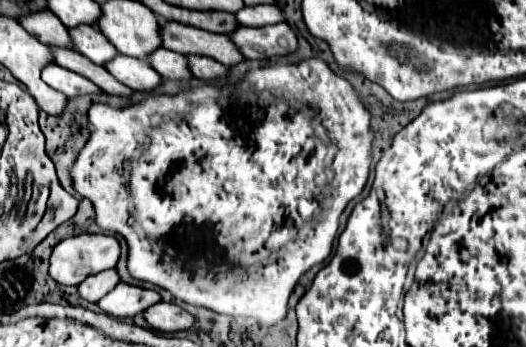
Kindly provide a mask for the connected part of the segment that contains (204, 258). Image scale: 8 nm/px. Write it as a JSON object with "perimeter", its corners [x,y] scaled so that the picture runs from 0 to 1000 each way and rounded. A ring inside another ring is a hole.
{"perimeter":[[[529,167],[523,182],[508,196],[494,193],[489,202],[471,207],[464,225],[451,239],[456,242],[433,242],[433,248],[426,248],[422,259],[411,254],[407,242],[388,239],[380,251],[356,251],[333,274],[297,268],[287,274],[293,277],[293,282],[281,282],[281,288],[270,294],[266,305],[251,305],[251,311],[209,311],[209,305],[202,305],[202,300],[175,300],[175,311],[171,311],[171,323],[167,323],[167,352],[171,352],[175,386],[171,386],[171,403],[163,409],[163,421],[156,427],[152,450],[144,455],[144,467],[141,467],[141,478],[137,478],[137,519],[141,519],[141,542],[144,542],[156,565],[163,565],[167,576],[175,576],[175,588],[179,588],[179,599],[183,599],[183,640],[186,640],[198,663],[205,663],[205,669],[224,669],[224,674],[232,674],[232,680],[240,686],[240,697],[243,697],[243,709],[247,709],[247,726],[243,726],[243,778],[247,778],[247,790],[251,790],[259,807],[266,807],[266,813],[289,813],[289,818],[297,818],[297,824],[319,836],[327,853],[335,853],[335,859],[342,859],[342,865],[350,865],[350,870],[357,870],[357,876],[369,876],[369,882],[388,882],[388,888],[407,893],[407,899],[433,905],[433,911],[471,911],[471,916],[483,916],[483,922],[490,922],[490,928],[498,928],[498,934],[525,934],[525,928],[532,928],[532,922],[544,911],[544,876],[548,876],[548,859],[551,859],[551,847],[555,847],[555,836],[559,836],[559,824],[563,824],[567,807],[595,767],[612,758],[612,749],[624,744],[624,732],[629,729],[648,617],[654,611],[654,602],[658,602],[662,585],[688,553],[688,542],[692,542],[692,530],[696,530],[700,478],[703,478],[703,432],[707,432],[707,398],[711,398],[711,386],[703,380],[703,334],[700,334],[700,317],[684,300],[684,282],[681,282],[681,271],[673,265],[673,254],[665,248],[665,236],[658,236],[654,225],[643,225],[643,219],[624,196],[624,184],[620,184],[616,173],[608,173],[608,167],[589,167],[589,173],[578,173],[578,179],[563,184],[563,190],[559,190],[559,184],[548,184],[544,167]],[[240,409],[259,409],[259,421],[247,427],[251,438],[243,438],[243,444],[240,444],[240,432],[236,432],[236,421],[232,421],[232,415],[240,415]],[[253,452],[266,455],[247,478],[241,530],[240,507],[243,490],[238,487],[240,478],[236,478],[236,473],[247,467],[247,455]]]}

